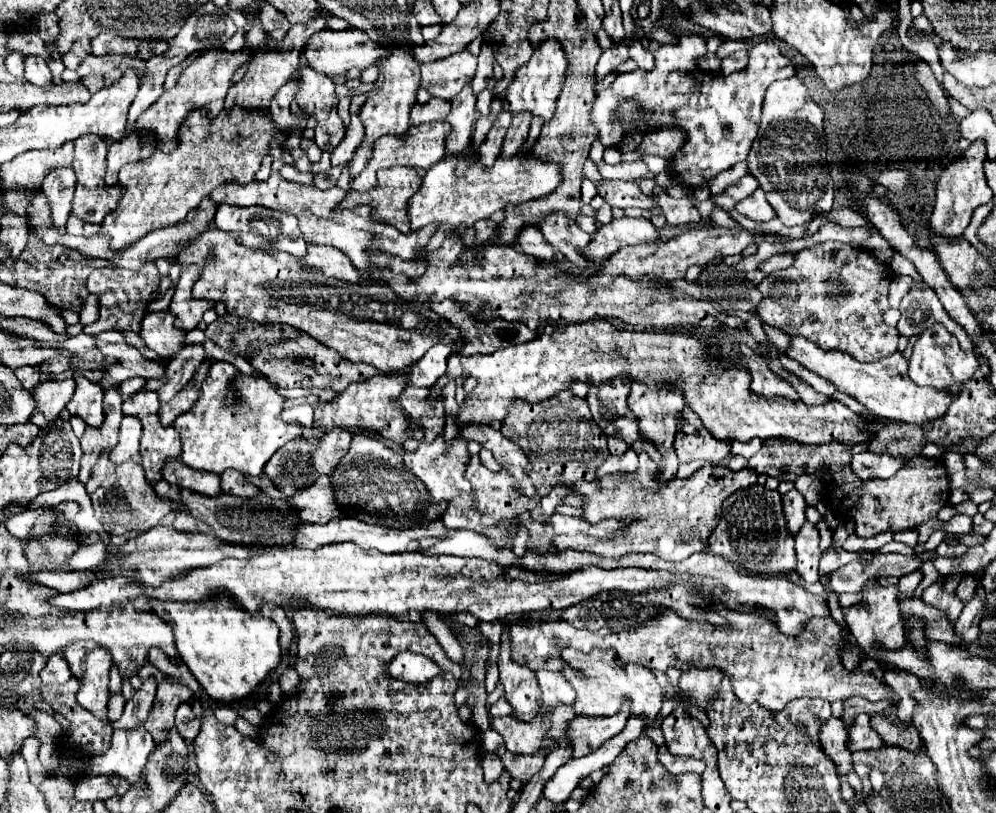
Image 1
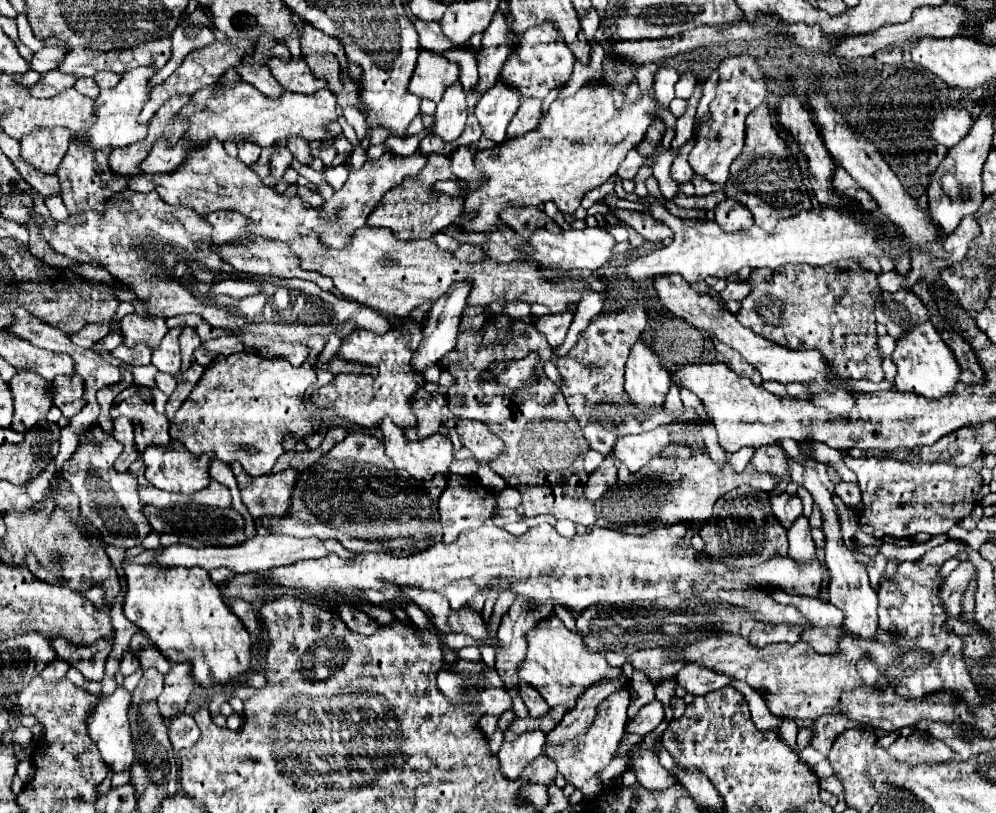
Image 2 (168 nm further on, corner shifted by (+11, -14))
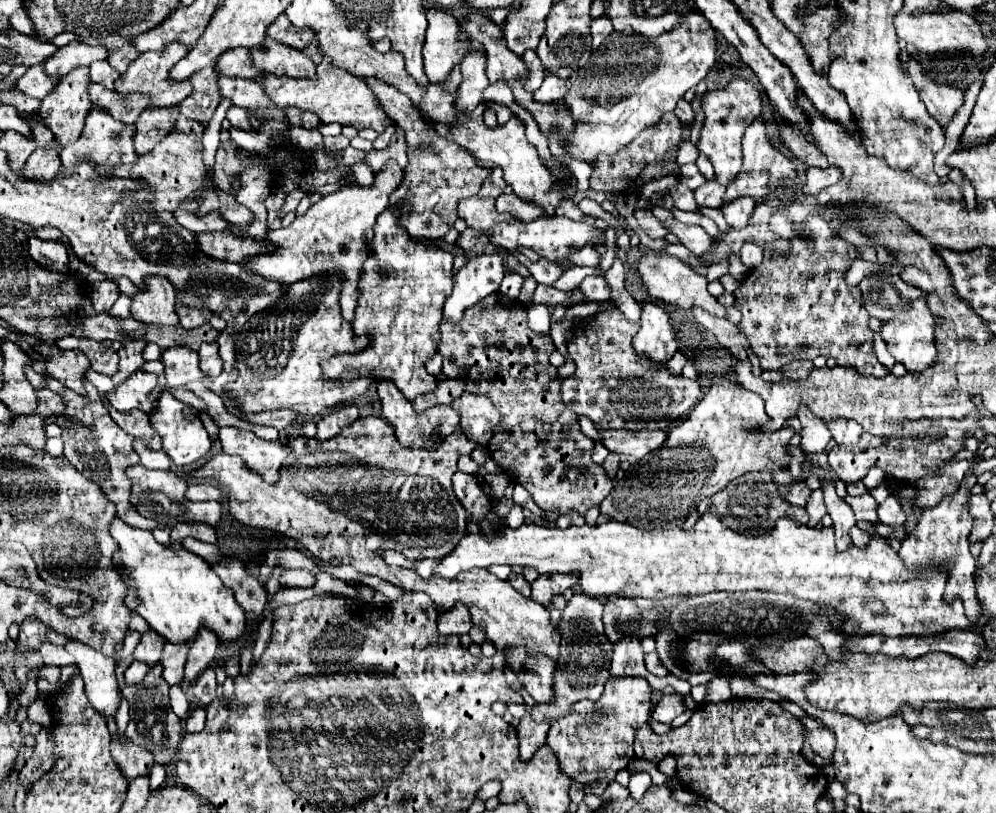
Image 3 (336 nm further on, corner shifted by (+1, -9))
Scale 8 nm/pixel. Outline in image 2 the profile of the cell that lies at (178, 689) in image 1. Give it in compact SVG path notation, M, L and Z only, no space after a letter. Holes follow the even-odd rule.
M172 665L164 677L164 691L156 699L160 715L166 719L184 713L192 689L194 683L188 679L188 665Z

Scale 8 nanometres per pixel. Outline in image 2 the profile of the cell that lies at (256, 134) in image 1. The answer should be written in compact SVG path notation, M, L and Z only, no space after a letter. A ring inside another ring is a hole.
M238 81L236 85L220 85L220 91L196 91L190 97L190 103L184 105L176 119L188 121L190 127L178 139L178 143L170 143L164 135L152 145L148 157L140 163L140 173L172 173L176 171L190 151L204 147L210 139L232 139L232 141L252 141L254 145L266 149L278 145L282 139L292 135L302 137L304 141L324 141L330 139L332 133L326 129L332 119L336 119L336 97L330 89L322 89L316 95L296 95L286 91L280 99L270 99L262 95L256 87Z

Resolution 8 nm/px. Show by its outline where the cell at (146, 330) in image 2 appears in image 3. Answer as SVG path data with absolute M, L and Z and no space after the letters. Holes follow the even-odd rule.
M166 276L144 278L146 290L132 296L132 318L146 324L174 326L178 324L178 314L174 310L176 288Z

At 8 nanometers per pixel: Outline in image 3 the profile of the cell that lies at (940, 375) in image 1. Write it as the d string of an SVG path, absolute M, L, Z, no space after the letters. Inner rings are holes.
M918 298L918 300L912 300L908 306L904 306L892 320L882 324L882 338L886 340L890 354L898 362L902 362L906 366L906 370L922 372L924 368L934 364L934 358L936 358L936 348L934 348L934 328L936 328L936 324L934 322L936 320L928 310L926 300Z

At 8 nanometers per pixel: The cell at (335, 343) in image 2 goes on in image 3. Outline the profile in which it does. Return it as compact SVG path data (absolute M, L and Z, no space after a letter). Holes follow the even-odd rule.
M388 160L384 164L384 168L374 176L374 184L370 188L360 188L358 184L354 188L338 188L336 192L332 192L328 196L322 196L314 206L308 208L308 212L304 216L296 218L288 228L270 230L268 232L268 242L274 246L274 250L266 252L266 254L250 256L242 262L242 266L246 270L254 272L254 274L264 276L266 280L276 280L276 282L282 282L282 284L294 284L298 280L304 280L304 278L340 268L340 272L344 276L342 278L342 292L340 292L342 316L352 322L356 300L358 300L358 280L360 280L360 274L362 274L362 262L366 260L366 250L368 250L370 238L374 236L372 234L374 222L376 222L378 214L388 208L388 198L398 188L400 182L402 182L402 168L394 160Z

